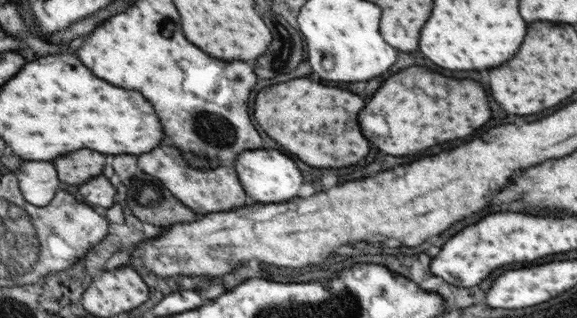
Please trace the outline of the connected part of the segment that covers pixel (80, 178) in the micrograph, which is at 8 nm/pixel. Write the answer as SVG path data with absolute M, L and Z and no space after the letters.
M94 150L72 152L70 156L62 156L62 160L54 160L58 176L66 184L84 184L88 178L98 176L106 164L106 156Z

